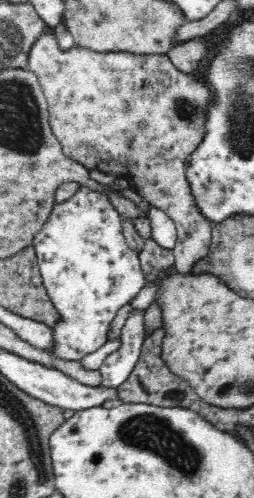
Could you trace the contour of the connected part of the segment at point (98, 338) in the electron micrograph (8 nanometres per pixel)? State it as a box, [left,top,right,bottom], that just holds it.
[33,186,143,360]

